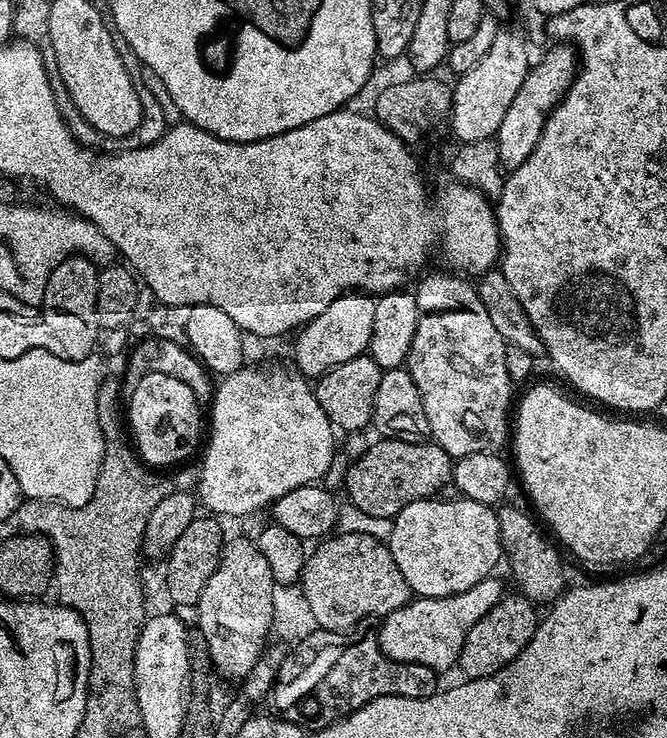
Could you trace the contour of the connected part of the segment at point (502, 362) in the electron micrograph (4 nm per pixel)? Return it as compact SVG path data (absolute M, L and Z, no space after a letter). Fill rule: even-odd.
M443 271L421 275L420 285L414 288L414 299L418 302L418 330L414 330L406 367L410 378L414 378L414 386L418 386L422 410L426 410L431 443L442 446L442 450L454 458L483 452L499 453L500 447L510 440L510 409L514 404L514 385L506 374L508 345L502 334L498 334L494 322L490 322L490 314L486 314L486 306L482 306L476 284L463 275Z

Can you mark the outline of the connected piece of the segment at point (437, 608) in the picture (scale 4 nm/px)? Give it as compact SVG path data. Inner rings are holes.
M495 575L487 576L482 582L470 586L470 590L459 592L457 596L422 596L409 599L407 604L379 621L380 628L378 627L376 638L380 643L382 654L403 664L414 662L418 666L430 666L437 674L444 674L447 668L455 669L462 646L466 642L466 634L470 634L474 622L478 622L478 618L482 618L482 614L490 611L506 594L503 582L496 579Z

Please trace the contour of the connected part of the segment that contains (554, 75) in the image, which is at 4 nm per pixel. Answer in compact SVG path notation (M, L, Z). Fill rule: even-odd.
M568 42L553 44L556 45L537 64L535 61L529 67L526 82L522 82L514 102L510 102L510 107L502 117L502 126L498 126L494 139L501 169L511 170L522 166L522 162L526 162L526 158L534 154L534 146L538 146L538 138L542 138L548 115L560 104L574 82L578 71L577 49Z

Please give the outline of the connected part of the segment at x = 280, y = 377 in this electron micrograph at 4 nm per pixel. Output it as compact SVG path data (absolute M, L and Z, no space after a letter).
M264 364L261 368L245 366L215 385L210 407L212 437L209 440L207 437L204 465L200 468L200 500L209 513L220 518L248 516L259 508L271 506L282 494L298 486L323 481L323 476L331 470L336 452L338 456L337 433L322 406L318 406L313 385L305 377L289 372L276 364Z

